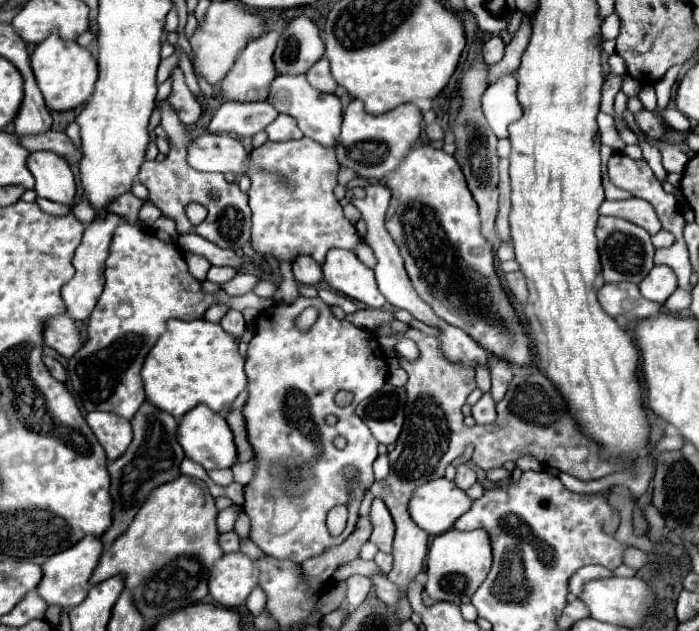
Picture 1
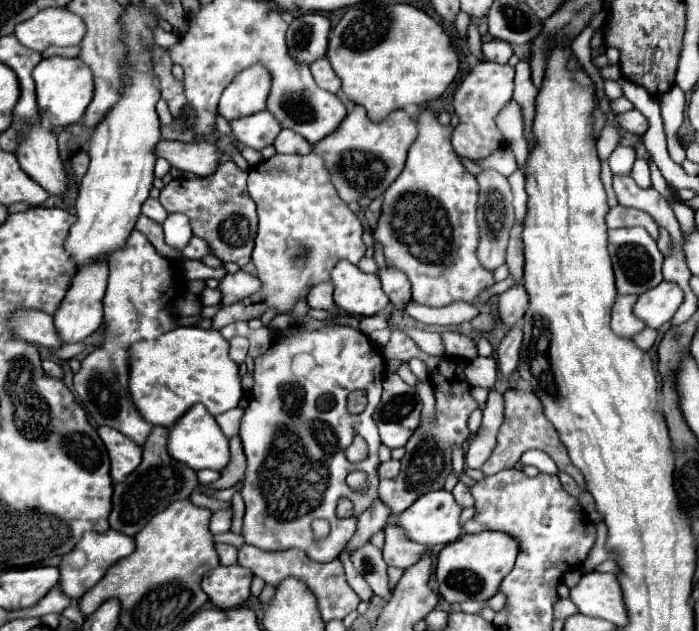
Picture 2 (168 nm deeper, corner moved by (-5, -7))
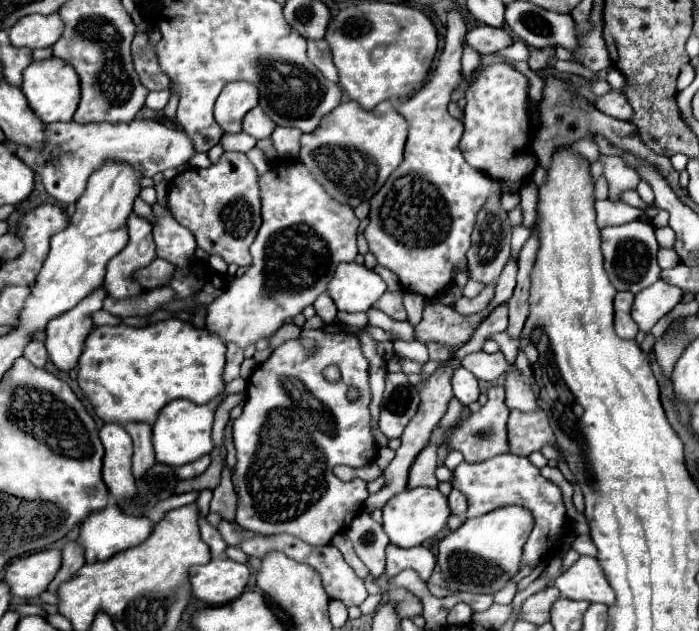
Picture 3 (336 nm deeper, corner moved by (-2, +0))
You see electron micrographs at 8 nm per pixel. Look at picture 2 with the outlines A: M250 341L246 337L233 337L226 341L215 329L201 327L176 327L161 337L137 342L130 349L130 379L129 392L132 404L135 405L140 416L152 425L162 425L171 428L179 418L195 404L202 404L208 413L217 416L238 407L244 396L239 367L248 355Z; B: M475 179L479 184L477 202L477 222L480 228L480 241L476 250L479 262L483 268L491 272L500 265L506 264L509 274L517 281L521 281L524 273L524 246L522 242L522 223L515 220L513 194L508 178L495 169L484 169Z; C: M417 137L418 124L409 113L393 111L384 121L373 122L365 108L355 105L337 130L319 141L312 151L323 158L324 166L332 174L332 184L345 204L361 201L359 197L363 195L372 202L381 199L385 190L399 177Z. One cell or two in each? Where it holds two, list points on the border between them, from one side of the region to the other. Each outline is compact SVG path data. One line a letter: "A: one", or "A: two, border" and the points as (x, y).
A: two, border (230, 342), (228, 354), (239, 365)
B: two, border (514, 219), (509, 230), (505, 250), (506, 263)
C: one

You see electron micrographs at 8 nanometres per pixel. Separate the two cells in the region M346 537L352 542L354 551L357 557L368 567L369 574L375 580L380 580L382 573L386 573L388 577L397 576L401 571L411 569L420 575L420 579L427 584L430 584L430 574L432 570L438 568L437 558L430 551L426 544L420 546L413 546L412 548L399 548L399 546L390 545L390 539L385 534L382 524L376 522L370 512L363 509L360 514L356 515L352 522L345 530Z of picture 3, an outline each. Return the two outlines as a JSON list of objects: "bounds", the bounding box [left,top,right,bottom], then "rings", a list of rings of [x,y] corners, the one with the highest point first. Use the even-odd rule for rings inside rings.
[{"bounds":[345,509,390,580],"rings":[[[363,509],[356,515],[345,530],[346,537],[352,542],[357,557],[368,567],[369,574],[380,580],[385,572],[386,550],[390,539],[382,524],[376,522],[370,512]]]},{"bounds":[385,544,438,584],"rings":[[[426,544],[413,546],[412,548],[399,548],[388,545],[385,561],[385,573],[388,577],[397,576],[401,571],[411,569],[420,575],[420,579],[430,584],[432,570],[438,568],[437,558]]]}]

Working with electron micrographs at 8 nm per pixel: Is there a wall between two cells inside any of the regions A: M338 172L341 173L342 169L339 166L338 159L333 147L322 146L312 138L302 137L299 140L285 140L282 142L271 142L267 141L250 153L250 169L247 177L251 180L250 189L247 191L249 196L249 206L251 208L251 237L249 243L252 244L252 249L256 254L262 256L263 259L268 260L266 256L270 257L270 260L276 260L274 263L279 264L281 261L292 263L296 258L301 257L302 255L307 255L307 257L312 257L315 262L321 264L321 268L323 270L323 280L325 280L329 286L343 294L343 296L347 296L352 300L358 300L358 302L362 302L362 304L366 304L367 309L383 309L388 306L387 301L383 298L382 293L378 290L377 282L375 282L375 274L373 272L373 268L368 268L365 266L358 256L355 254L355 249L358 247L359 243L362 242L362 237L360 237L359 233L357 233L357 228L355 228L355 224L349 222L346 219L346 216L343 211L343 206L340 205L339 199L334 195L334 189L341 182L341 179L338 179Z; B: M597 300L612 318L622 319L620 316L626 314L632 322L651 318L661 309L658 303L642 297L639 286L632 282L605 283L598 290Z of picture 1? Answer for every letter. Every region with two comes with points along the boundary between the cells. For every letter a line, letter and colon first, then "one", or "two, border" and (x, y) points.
A: two, border (354, 251), (333, 247), (325, 255), (322, 265)
B: one

